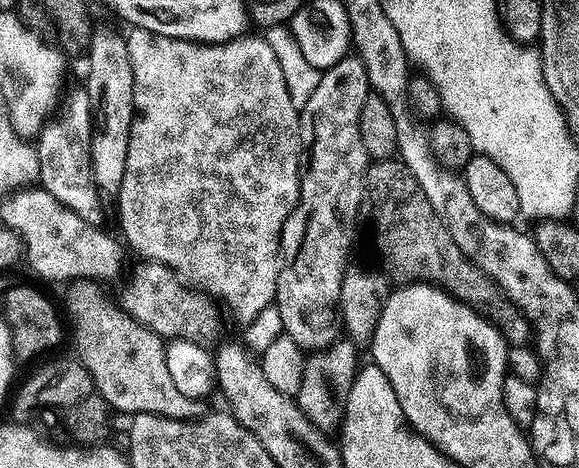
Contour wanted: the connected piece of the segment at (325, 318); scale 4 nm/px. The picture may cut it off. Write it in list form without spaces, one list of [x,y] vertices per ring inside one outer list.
[[[349,55],[334,63],[334,67],[321,72],[318,91],[310,95],[302,110],[300,148],[304,166],[300,174],[300,198],[280,232],[281,262],[274,304],[278,307],[278,315],[282,315],[285,334],[294,339],[304,351],[323,349],[332,344],[338,335],[337,305],[342,291],[342,279],[350,264],[348,252],[356,237],[360,204],[365,204],[366,201],[370,158],[363,146],[360,116],[362,103],[366,103],[369,96],[368,72],[363,60],[358,55]]]

